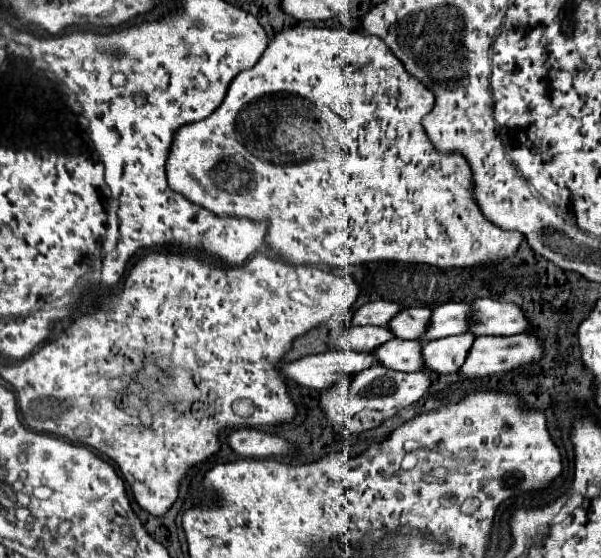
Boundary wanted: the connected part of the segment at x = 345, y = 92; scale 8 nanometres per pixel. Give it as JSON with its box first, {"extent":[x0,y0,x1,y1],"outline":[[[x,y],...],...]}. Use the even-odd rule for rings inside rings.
{"extent":[167,26,523,268],"outline":[[[297,26],[285,32],[279,32],[263,52],[261,60],[241,72],[229,86],[221,106],[205,120],[183,126],[173,142],[169,160],[167,160],[167,178],[169,186],[183,194],[193,204],[199,204],[219,216],[241,216],[249,220],[269,220],[269,232],[265,244],[281,254],[287,262],[293,264],[327,264],[345,268],[351,264],[375,262],[375,260],[395,260],[395,262],[417,262],[431,264],[439,268],[467,268],[477,262],[495,262],[499,258],[509,258],[517,252],[523,234],[501,230],[489,222],[477,204],[471,200],[471,168],[465,158],[457,154],[443,156],[429,142],[423,132],[421,118],[433,108],[433,94],[419,80],[405,72],[403,64],[391,54],[387,44],[377,36],[367,36],[363,32],[349,32],[345,28],[305,28]]]}

